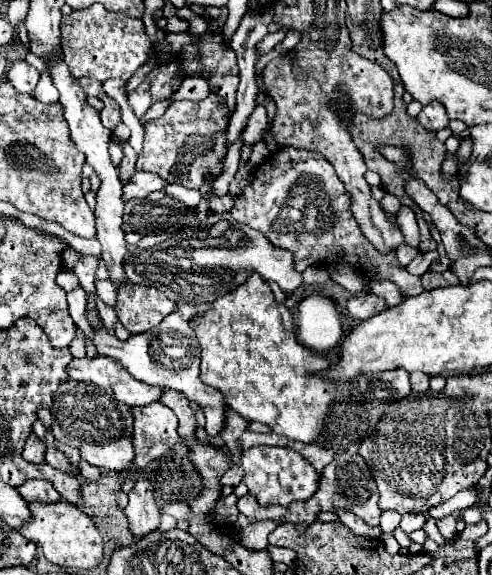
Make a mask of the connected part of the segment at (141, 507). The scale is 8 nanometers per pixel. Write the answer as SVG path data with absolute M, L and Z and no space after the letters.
M142 473L134 485L134 489L128 493L128 505L124 509L128 521L130 521L130 531L140 537L146 535L148 531L154 531L160 523L160 509L154 501L154 491L152 483Z

